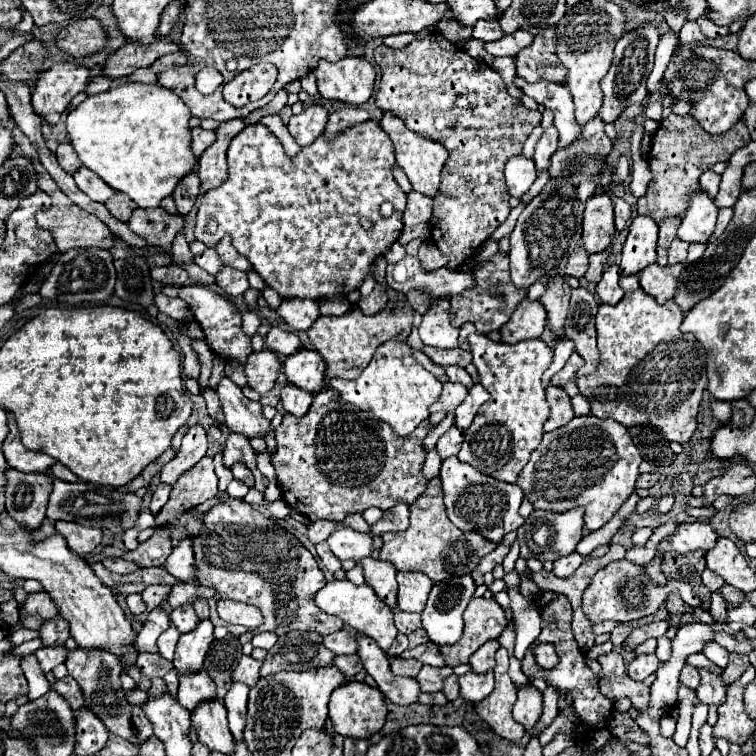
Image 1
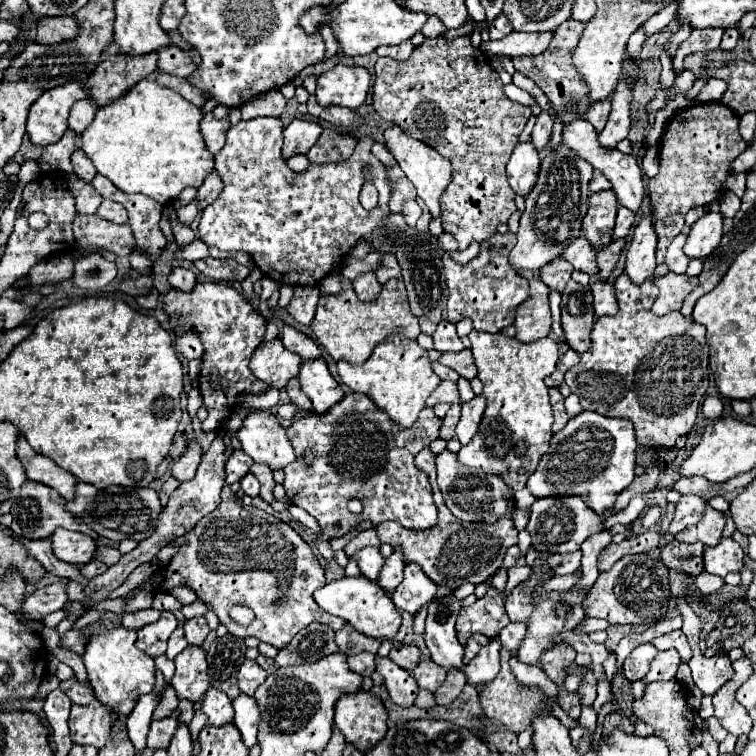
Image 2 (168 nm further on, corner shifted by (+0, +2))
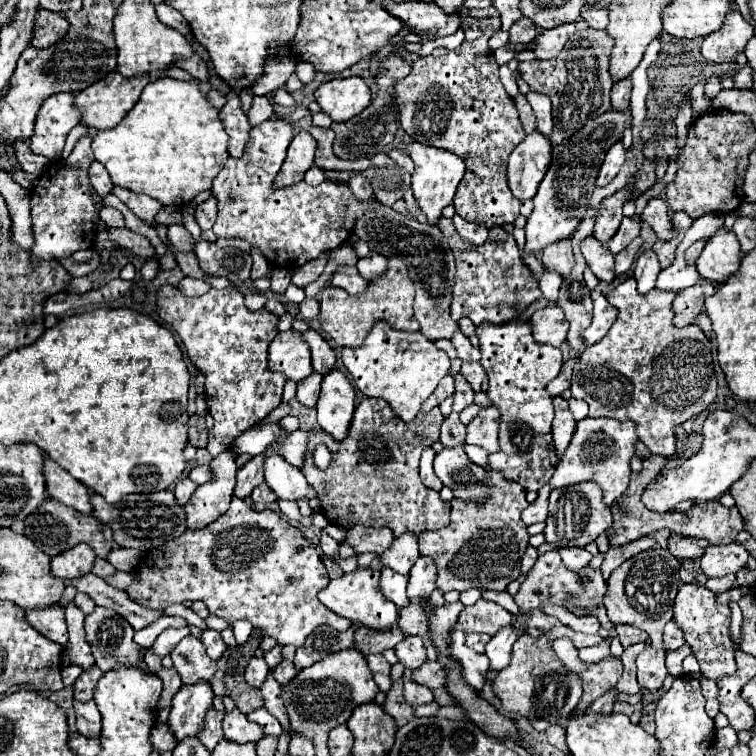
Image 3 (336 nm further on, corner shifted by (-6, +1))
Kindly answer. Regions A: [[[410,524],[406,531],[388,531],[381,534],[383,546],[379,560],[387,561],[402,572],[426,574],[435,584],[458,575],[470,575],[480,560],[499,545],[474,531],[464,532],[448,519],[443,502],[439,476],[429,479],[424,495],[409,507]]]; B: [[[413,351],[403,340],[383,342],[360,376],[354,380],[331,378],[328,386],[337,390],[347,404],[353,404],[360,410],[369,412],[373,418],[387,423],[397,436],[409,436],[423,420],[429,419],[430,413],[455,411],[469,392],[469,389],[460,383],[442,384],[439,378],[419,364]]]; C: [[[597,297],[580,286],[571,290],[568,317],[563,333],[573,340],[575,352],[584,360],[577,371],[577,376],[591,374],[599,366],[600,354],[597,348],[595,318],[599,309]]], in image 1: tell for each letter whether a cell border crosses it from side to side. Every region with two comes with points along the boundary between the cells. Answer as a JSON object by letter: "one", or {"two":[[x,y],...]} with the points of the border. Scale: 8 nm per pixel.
{"A":"one","B":{"two":[[443,384],[441,392],[428,407],[431,412]]},"C":"one"}

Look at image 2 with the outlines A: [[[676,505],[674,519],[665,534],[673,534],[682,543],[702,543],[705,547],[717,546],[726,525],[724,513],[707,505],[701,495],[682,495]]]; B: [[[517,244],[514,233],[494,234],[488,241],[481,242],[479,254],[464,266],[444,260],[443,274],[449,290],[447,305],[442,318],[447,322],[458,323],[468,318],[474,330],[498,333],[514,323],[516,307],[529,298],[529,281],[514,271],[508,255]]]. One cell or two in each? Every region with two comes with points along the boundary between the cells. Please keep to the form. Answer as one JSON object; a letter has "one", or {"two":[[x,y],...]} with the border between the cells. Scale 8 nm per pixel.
{"A":{"two":[[706,504],[701,517],[692,525],[685,527],[677,535],[678,537]]},"B":"one"}

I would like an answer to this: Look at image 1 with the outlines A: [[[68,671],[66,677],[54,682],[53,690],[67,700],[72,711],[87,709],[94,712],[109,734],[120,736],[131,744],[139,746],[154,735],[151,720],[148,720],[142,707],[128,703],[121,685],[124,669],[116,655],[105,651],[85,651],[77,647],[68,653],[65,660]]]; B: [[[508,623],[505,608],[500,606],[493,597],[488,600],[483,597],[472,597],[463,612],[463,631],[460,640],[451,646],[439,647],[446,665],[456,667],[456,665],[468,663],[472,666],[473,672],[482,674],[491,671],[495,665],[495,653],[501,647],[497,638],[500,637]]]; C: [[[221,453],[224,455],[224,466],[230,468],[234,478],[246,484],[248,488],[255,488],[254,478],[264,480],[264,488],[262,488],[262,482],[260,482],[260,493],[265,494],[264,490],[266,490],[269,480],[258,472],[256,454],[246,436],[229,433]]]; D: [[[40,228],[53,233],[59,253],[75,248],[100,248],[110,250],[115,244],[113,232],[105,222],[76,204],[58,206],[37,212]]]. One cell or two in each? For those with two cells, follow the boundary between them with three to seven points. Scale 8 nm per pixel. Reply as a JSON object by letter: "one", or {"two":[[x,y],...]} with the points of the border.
{"A":{"two":[[68,675],[77,683],[83,694],[83,708]]},"B":{"two":[[496,639],[485,642],[468,659],[468,662]]},"C":{"two":[[231,469],[237,462],[243,463],[254,477]]},"D":"one"}

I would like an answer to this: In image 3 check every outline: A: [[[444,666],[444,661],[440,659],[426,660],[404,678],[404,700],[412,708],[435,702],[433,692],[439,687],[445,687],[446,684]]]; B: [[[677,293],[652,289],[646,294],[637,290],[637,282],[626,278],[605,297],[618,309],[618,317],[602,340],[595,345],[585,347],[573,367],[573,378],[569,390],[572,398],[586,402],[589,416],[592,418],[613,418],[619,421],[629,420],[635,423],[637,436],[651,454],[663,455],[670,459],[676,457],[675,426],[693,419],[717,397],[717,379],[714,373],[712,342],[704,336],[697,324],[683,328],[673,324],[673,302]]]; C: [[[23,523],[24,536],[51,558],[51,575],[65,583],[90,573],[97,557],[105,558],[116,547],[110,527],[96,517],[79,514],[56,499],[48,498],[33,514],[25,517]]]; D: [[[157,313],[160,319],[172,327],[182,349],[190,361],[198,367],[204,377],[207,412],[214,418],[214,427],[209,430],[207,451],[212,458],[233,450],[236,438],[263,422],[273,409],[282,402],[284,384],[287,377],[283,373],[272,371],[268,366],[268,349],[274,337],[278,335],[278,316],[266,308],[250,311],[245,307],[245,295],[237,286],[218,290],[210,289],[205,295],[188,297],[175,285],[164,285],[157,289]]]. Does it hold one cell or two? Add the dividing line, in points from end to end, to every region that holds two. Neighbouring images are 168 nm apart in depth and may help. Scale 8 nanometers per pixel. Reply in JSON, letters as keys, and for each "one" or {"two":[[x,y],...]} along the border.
{"A":{"two":[[409,675],[414,682],[428,686],[433,691]]},"B":"one","C":{"two":[[97,556],[85,542],[79,542],[51,558]]},"D":"one"}

